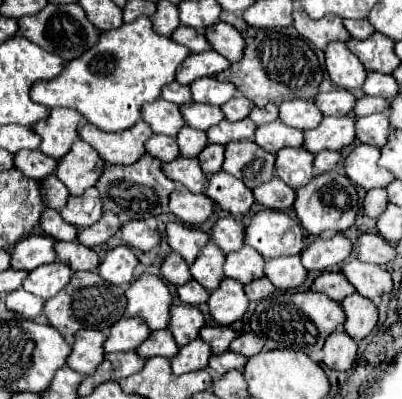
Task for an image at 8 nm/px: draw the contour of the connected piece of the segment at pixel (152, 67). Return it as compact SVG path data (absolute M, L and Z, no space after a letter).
M137 17L133 23L125 23L119 29L101 31L99 43L91 51L83 53L79 59L69 61L63 69L63 75L47 83L35 83L35 87L31 87L31 99L49 109L53 107L77 109L81 115L85 115L89 123L93 123L103 131L125 131L139 121L143 103L155 101L161 95L163 85L175 81L175 71L189 53L191 51L185 45L179 45L169 37L157 35L153 31L153 23L149 17Z

